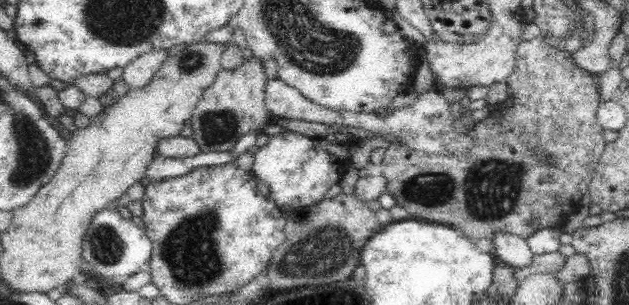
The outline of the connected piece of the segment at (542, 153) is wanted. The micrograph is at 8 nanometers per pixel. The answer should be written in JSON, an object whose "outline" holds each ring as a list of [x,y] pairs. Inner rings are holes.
{"outline":[[[540,33],[539,37],[531,39],[531,41],[523,39],[518,45],[513,71],[505,82],[508,87],[508,98],[504,103],[492,109],[489,116],[477,123],[475,127],[468,129],[468,135],[473,137],[473,145],[465,153],[459,155],[449,152],[424,154],[421,150],[413,150],[409,146],[401,146],[401,144],[390,144],[386,148],[380,165],[382,174],[387,180],[387,193],[393,195],[395,205],[404,207],[411,217],[425,217],[427,221],[445,221],[449,225],[456,225],[473,242],[478,239],[493,240],[493,235],[496,232],[512,233],[522,238],[529,237],[535,233],[535,226],[532,225],[533,221],[539,221],[536,223],[536,229],[539,230],[543,228],[562,228],[563,223],[577,209],[583,193],[588,189],[597,163],[599,163],[599,159],[607,145],[603,137],[604,129],[596,119],[597,109],[600,105],[597,76],[579,67],[571,58],[571,52],[553,48],[553,46],[545,43],[543,34]],[[549,155],[554,159],[552,163],[547,162]]]}

